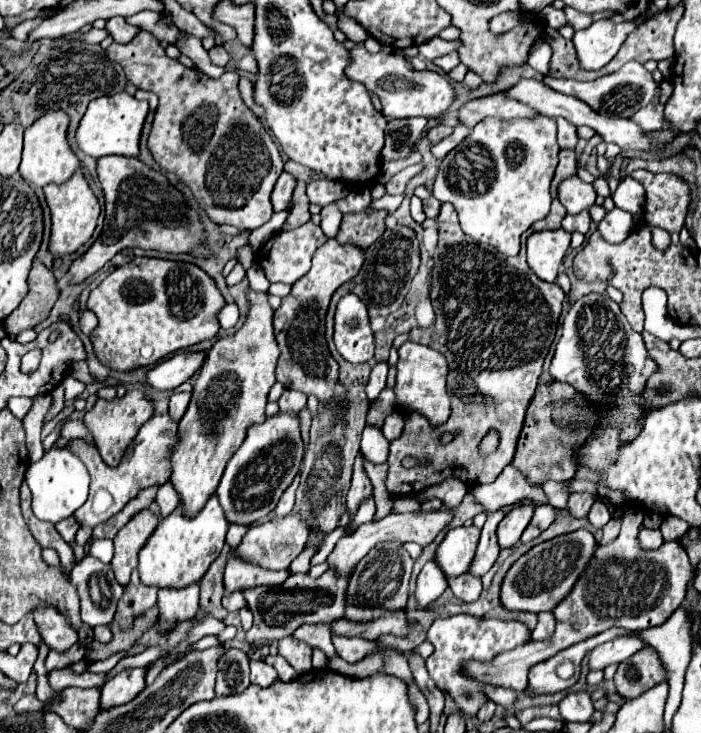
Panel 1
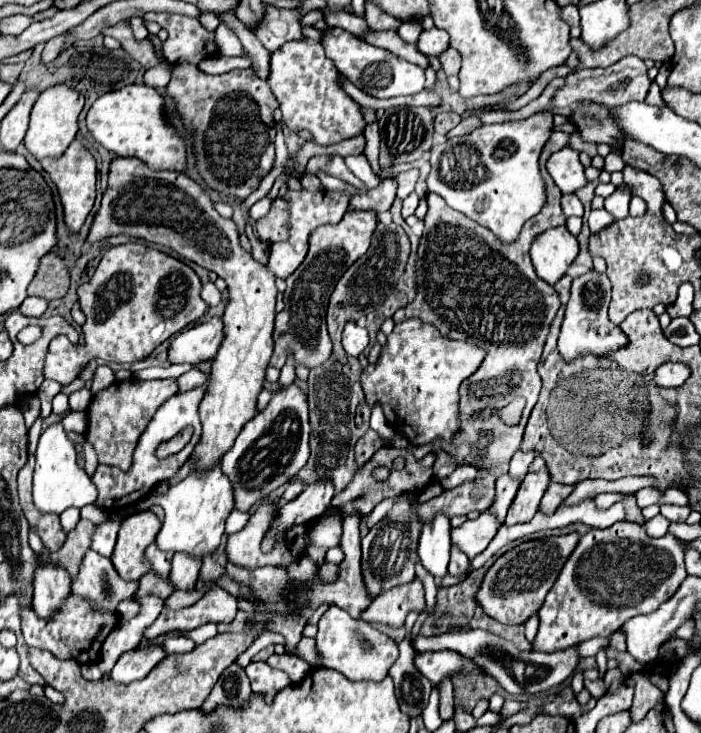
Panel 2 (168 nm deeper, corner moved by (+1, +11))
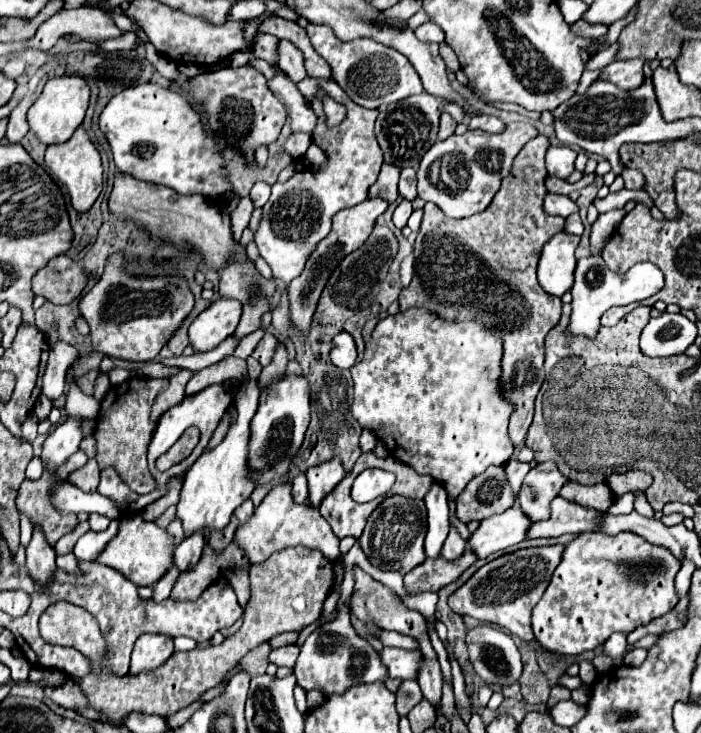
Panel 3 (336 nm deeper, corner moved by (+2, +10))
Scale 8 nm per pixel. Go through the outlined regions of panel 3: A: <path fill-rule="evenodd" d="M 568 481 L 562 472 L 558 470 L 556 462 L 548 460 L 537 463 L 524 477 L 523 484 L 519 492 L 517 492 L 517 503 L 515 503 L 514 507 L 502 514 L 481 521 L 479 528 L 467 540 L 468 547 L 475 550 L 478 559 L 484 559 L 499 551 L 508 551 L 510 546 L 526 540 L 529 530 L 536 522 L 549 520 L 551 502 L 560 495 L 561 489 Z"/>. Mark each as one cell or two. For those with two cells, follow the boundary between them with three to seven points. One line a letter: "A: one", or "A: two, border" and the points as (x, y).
A: two, border (518, 502), (519, 508), (535, 522)

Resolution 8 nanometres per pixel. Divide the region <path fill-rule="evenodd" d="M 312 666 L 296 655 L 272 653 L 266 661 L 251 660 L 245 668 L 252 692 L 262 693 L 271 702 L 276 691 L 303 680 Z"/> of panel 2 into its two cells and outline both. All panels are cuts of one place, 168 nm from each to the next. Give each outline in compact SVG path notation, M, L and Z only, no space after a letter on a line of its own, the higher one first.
M272 653L272 655L266 659L266 662L268 665L272 665L273 668L287 673L292 684L301 682L304 674L312 669L312 666L309 665L307 661L303 660L303 658L296 655L287 655L287 653L283 653L282 655Z
M251 660L245 671L250 679L252 692L264 694L268 702L272 701L276 691L292 684L287 673L273 668L266 661Z

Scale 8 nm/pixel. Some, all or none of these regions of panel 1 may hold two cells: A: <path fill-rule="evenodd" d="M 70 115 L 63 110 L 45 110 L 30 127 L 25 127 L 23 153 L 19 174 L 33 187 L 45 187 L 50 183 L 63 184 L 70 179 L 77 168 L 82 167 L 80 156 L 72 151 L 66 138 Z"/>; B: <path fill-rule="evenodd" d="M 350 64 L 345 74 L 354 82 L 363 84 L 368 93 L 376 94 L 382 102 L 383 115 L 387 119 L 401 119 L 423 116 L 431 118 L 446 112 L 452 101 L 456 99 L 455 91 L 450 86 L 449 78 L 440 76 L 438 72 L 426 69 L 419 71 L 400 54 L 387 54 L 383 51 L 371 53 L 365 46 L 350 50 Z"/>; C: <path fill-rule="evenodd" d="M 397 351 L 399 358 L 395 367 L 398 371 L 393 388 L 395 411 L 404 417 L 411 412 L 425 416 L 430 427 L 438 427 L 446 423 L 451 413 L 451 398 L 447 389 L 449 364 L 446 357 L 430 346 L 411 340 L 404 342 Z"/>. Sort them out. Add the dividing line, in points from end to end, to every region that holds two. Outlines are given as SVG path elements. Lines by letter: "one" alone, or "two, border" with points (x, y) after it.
A: one
B: one
C: one

